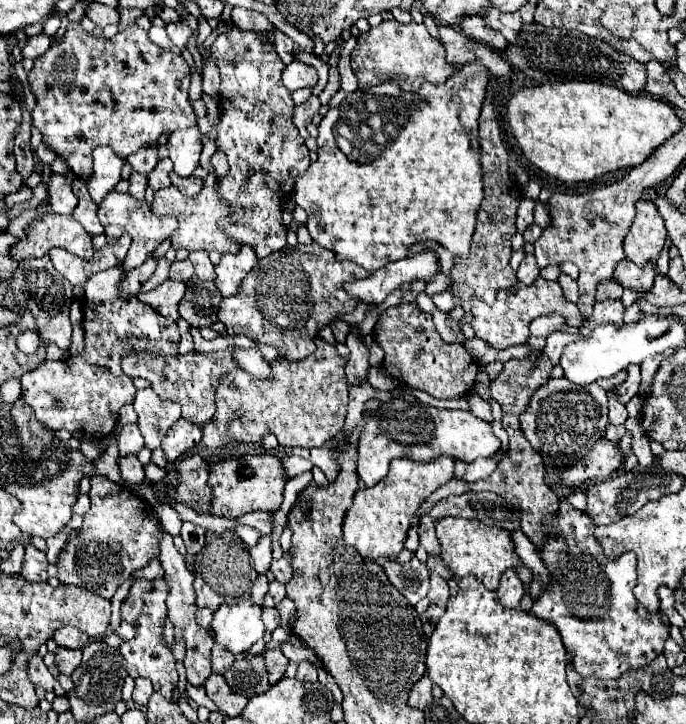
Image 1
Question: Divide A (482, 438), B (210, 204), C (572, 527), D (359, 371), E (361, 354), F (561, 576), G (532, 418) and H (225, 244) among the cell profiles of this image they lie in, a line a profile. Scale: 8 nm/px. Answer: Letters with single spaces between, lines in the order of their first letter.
A
B H
C F
D E
G

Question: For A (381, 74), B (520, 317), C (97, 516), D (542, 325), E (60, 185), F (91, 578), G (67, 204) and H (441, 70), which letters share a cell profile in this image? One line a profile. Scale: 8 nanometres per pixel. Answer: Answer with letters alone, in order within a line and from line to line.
A H
B
C F
D
E G

